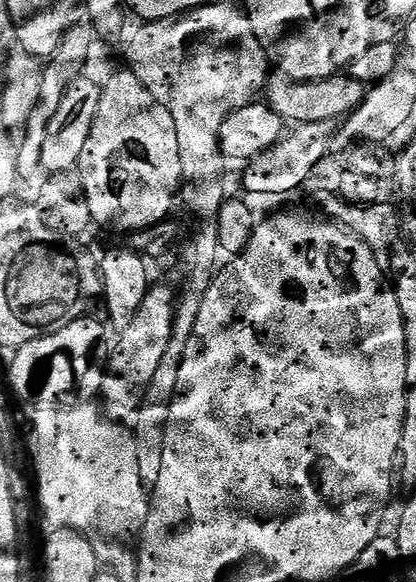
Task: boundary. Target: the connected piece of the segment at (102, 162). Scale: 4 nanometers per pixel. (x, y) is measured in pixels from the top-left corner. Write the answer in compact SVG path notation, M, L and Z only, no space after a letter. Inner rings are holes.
M116 71L108 82L102 85L102 103L98 103L98 115L94 115L94 127L90 127L90 139L86 139L86 147L82 150L80 164L78 166L82 175L82 184L86 187L86 199L90 203L90 215L97 226L109 225L112 229L128 229L127 231L139 231L148 229L152 225L159 225L160 222L169 220L173 216L172 208L176 205L176 192L184 181L182 171L182 155L178 155L178 131L174 131L174 119L170 119L170 111L146 91L142 85L142 79L130 71Z

